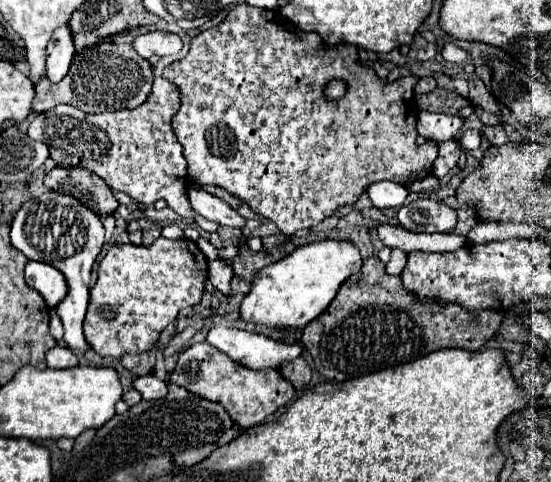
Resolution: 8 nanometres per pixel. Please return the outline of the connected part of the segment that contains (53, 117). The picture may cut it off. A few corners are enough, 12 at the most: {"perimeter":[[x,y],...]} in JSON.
{"perimeter":[[155,77],[135,109],[37,113],[27,133],[141,205],[187,197],[171,127],[179,87]]}

